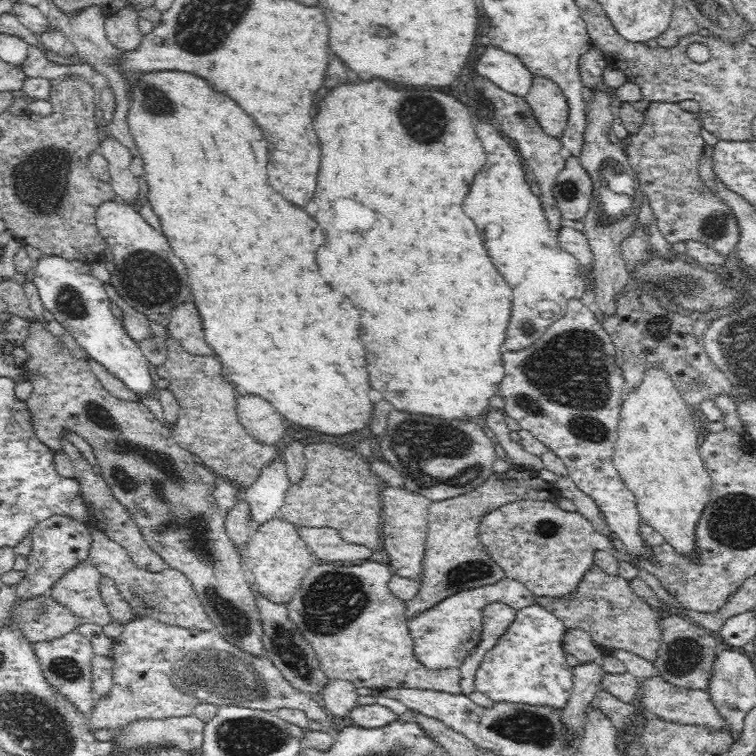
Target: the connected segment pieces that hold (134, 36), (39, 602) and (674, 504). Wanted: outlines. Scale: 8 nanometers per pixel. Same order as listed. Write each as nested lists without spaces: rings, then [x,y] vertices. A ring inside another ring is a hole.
[[[132,6],[122,7],[105,17],[104,30],[110,43],[122,52],[138,50],[143,39],[140,16]]]
[[[50,592],[36,597],[16,598],[3,628],[13,628],[21,638],[37,643],[75,632],[84,622]]]
[[[658,365],[648,366],[640,381],[624,390],[617,413],[612,462],[633,492],[640,522],[655,528],[678,553],[692,553],[692,530],[713,484],[698,452],[698,434],[689,405]]]

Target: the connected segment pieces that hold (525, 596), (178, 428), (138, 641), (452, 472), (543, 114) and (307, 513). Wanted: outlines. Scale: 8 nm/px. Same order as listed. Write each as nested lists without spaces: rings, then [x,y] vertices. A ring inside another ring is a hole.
[[[505,577],[495,584],[476,587],[453,593],[426,610],[417,611],[408,617],[407,626],[414,645],[415,655],[428,668],[442,669],[458,667],[468,656],[470,648],[480,642],[483,630],[482,606],[489,603],[504,603],[516,610],[525,605],[537,604],[536,596],[524,584]]]
[[[170,334],[166,341],[168,356],[162,366],[150,366],[154,379],[168,380],[168,391],[178,401],[178,420],[171,430],[181,448],[199,458],[200,465],[233,485],[247,489],[256,482],[262,469],[276,461],[280,449],[262,444],[240,424],[237,417],[237,397],[234,385],[224,380],[216,356],[192,355]]]
[[[134,618],[131,622],[122,625],[121,632],[116,638],[113,640],[113,647],[112,652],[109,654],[110,658],[112,659],[113,664],[113,685],[108,695],[105,697],[100,697],[99,699],[96,698],[94,709],[92,709],[91,714],[87,717],[86,727],[88,727],[88,731],[93,730],[100,730],[100,728],[107,728],[110,730],[120,730],[124,727],[127,727],[130,723],[134,723],[137,720],[162,720],[162,719],[169,719],[172,717],[181,717],[181,716],[190,716],[193,714],[194,707],[201,703],[213,703],[214,705],[222,706],[222,705],[229,705],[229,706],[240,706],[244,708],[253,708],[256,710],[263,710],[263,711],[276,711],[278,708],[292,708],[296,710],[301,710],[305,712],[305,715],[311,720],[314,719],[318,723],[322,725],[322,730],[327,731],[334,735],[335,728],[339,723],[339,720],[334,719],[332,716],[328,714],[328,712],[320,707],[320,702],[318,699],[315,699],[313,696],[301,692],[291,686],[280,671],[272,665],[272,661],[268,659],[266,656],[254,656],[250,652],[250,658],[246,658],[244,660],[244,649],[240,648],[237,645],[231,643],[220,635],[220,632],[215,629],[214,631],[200,631],[200,630],[190,630],[188,628],[180,628],[178,626],[168,626],[163,624],[162,622],[157,622],[152,618]]]
[[[372,390],[374,414],[369,422],[370,430],[380,438],[380,458],[388,462],[396,472],[404,476],[407,491],[426,497],[430,502],[450,498],[450,485],[456,488],[476,488],[492,470],[496,460],[494,439],[486,436],[481,422],[442,421],[426,415],[414,416],[404,412],[392,412],[392,406]]]
[[[534,75],[530,91],[524,98],[526,103],[531,107],[533,116],[539,122],[541,128],[543,128],[550,137],[556,137],[560,140],[569,118],[569,105],[558,84],[548,77]]]
[[[311,443],[304,448],[306,469],[303,477],[291,484],[284,504],[276,514],[298,527],[335,528],[344,540],[374,551],[380,548],[382,510],[376,474],[365,457],[334,443]]]

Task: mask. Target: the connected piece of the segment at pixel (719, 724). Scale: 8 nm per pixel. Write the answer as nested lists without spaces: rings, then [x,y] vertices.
[[[659,674],[641,679],[640,683],[642,684],[642,704],[646,710],[646,715],[649,717],[657,717],[664,721],[681,725],[704,726],[733,736],[729,729],[729,724],[727,724],[725,718],[712,703],[708,690],[684,689],[671,681],[664,680]]]

